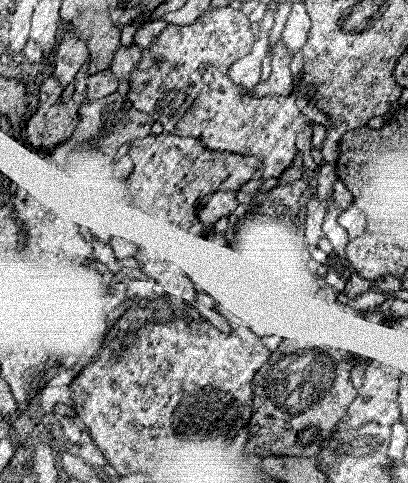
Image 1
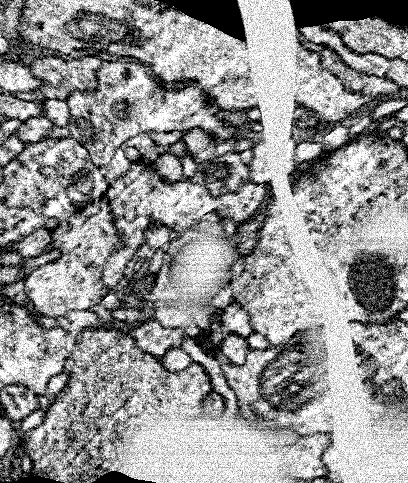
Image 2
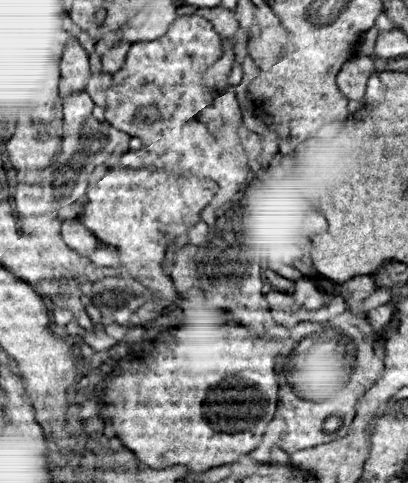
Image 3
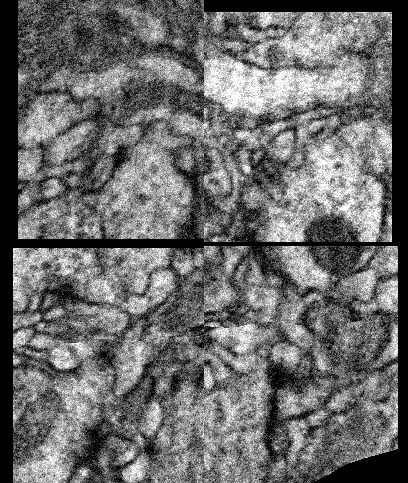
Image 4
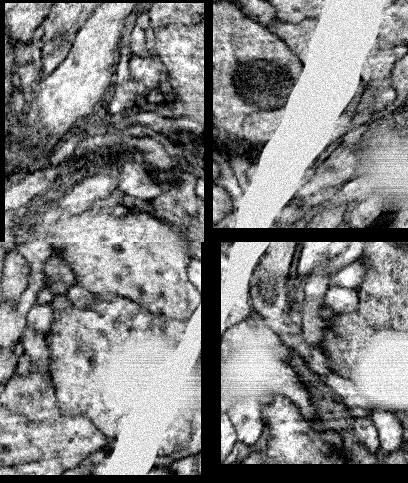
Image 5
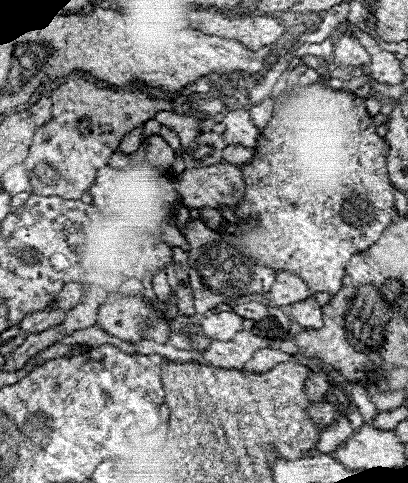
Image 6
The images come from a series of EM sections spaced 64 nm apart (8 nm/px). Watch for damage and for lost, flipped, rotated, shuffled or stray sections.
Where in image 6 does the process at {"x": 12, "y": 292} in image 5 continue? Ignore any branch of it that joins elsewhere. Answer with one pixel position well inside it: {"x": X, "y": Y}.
{"x": 14, "y": 180}

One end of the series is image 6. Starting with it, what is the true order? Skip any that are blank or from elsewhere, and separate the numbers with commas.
6, 2, 1, 3, 4, 5

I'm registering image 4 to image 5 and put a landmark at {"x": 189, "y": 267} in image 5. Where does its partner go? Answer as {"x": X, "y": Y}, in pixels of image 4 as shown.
{"x": 162, "y": 269}

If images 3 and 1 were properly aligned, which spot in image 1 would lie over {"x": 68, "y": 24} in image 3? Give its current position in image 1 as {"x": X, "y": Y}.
{"x": 103, "y": 4}

